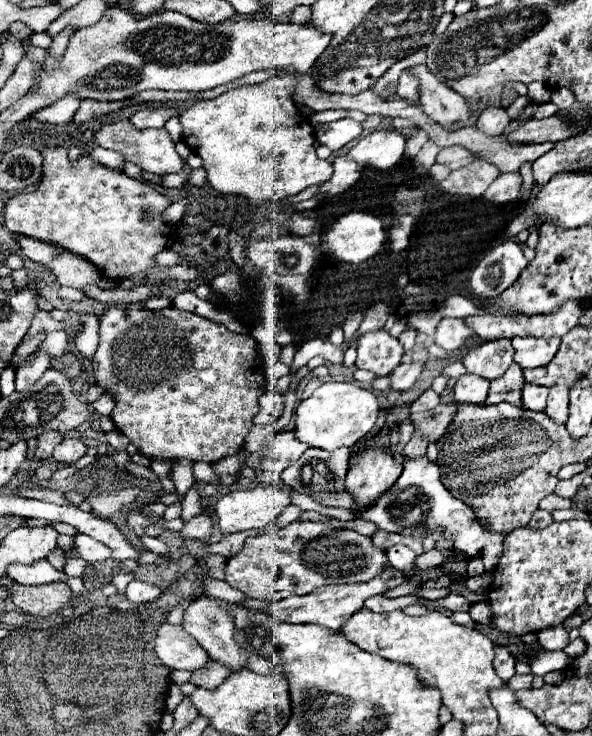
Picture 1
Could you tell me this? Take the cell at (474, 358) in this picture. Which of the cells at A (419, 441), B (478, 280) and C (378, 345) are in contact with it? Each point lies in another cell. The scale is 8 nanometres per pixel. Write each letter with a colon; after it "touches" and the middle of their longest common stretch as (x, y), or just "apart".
A: apart
B: apart
C: apart

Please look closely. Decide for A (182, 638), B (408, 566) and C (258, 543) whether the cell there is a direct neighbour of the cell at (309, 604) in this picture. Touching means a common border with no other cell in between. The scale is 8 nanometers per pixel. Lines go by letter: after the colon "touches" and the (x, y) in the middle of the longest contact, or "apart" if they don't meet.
A: apart
B: touches (400, 570)
C: touches (331, 584)

